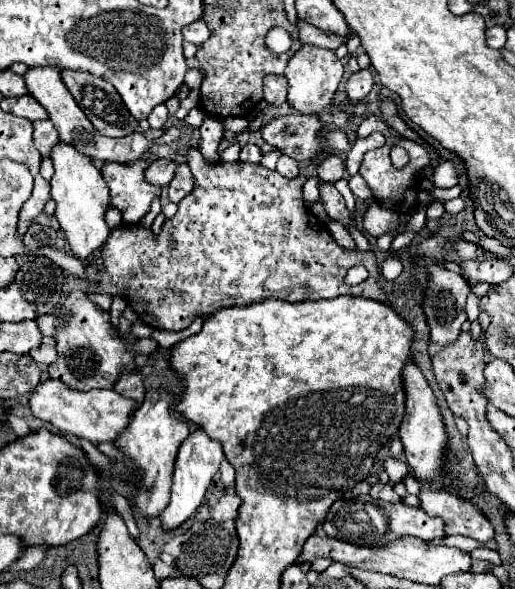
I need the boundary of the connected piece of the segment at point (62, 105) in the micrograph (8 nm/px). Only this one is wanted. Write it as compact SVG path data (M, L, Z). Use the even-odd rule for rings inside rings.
M31 67L23 77L27 81L27 91L29 95L45 107L49 119L53 121L55 129L59 131L59 137L67 143L71 143L73 147L77 147L81 153L89 155L91 159L99 159L99 161L119 161L119 163L131 163L143 157L145 147L151 145L151 141L143 135L143 133L133 133L129 137L123 139L107 139L103 135L99 135L91 123L87 123L87 117L83 115L83 111L79 111L79 105L75 103L73 95L67 91L65 83L61 81L61 71L57 67Z

